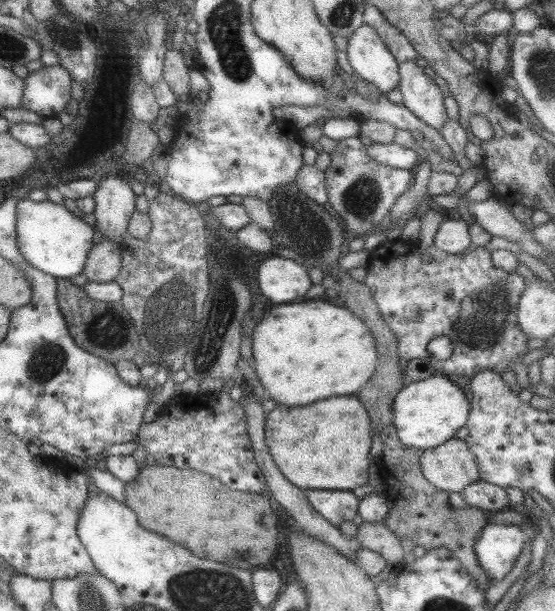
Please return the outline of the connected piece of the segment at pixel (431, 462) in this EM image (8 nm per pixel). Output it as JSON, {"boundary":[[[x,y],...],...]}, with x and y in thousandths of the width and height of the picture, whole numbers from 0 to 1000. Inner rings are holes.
{"boundary":[[[816,717],[791,732],[768,735],[755,753],[762,781],[800,805],[832,805],[843,794],[867,786],[858,748],[832,718]]]}

